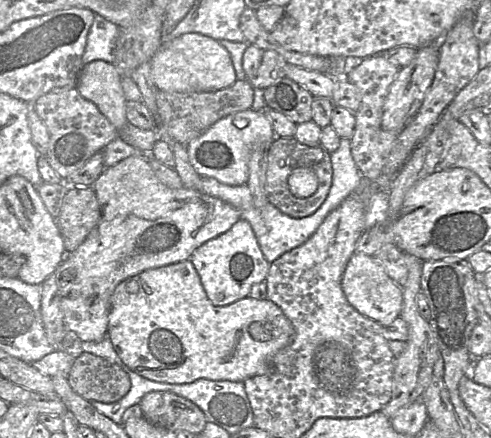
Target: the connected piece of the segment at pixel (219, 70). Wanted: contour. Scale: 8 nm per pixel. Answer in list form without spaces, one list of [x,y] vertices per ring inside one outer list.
[[[186,33],[166,40],[150,60],[151,77],[158,90],[198,93],[228,88],[236,82],[236,73],[229,52],[215,39]]]

